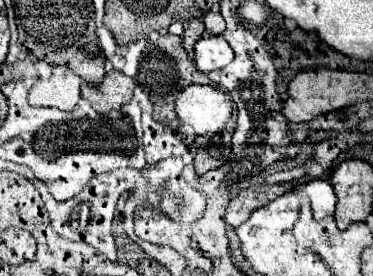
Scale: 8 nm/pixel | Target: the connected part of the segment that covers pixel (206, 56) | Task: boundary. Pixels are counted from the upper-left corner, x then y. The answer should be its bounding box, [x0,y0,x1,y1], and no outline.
[194,36,234,74]

